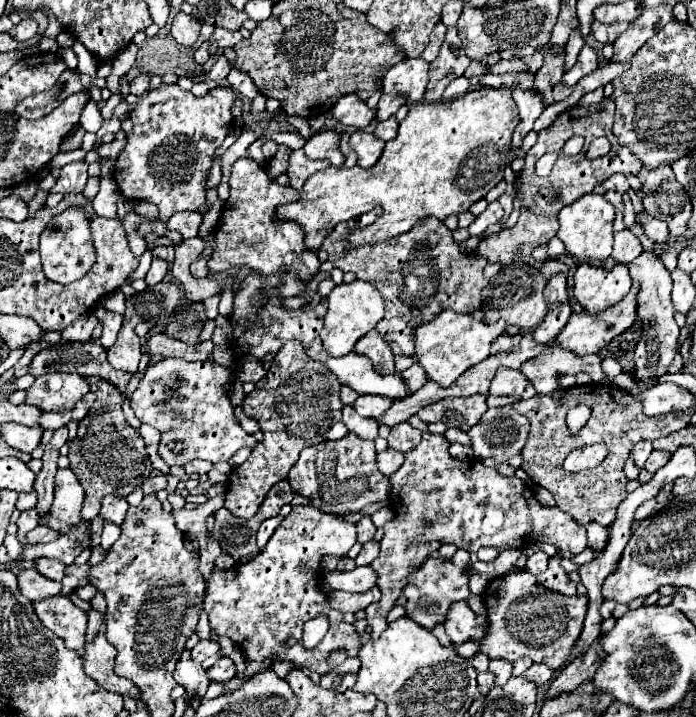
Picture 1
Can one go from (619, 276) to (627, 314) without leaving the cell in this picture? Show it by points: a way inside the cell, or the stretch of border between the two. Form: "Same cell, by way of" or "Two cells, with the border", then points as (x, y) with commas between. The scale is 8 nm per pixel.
Two cells, with the border (584, 311), (592, 315), (598, 314), (618, 304), (629, 293), (632, 281)

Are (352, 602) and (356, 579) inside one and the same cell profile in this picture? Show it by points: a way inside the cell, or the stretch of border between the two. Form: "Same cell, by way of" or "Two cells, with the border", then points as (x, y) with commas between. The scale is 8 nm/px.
Two cells, with the border (332, 591), (363, 593), (367, 590), (370, 590), (371, 588), (374, 588), (376, 585)

